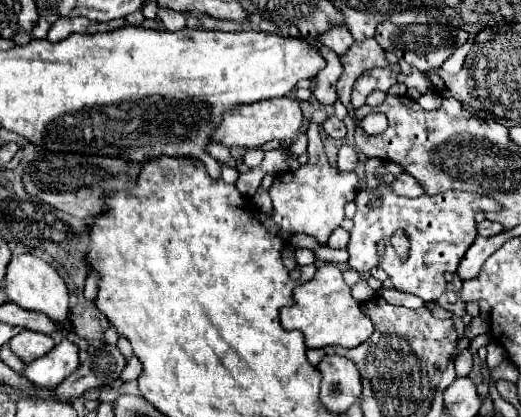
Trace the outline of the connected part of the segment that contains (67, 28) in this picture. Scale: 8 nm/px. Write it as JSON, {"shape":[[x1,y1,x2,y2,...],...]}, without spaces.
{"shape":[[59,18,51,26,51,30,47,34,47,40,59,42,73,32,105,32,105,30,115,30,115,28,121,28,121,26,123,26,123,20,97,24,97,22,89,22,87,18]]}

